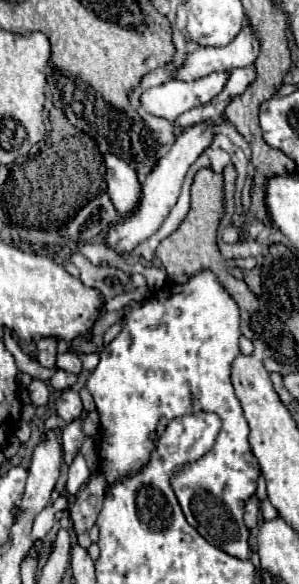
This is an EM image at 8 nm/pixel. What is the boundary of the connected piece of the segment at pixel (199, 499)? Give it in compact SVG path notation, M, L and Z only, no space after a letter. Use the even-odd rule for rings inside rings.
M201 270L191 276L185 284L167 282L161 290L153 292L147 300L131 300L127 306L133 306L121 316L121 332L115 340L101 352L99 366L91 372L87 380L87 390L95 396L95 406L101 416L99 432L99 458L101 472L107 482L115 482L127 472L137 472L149 460L155 442L149 438L151 432L161 432L173 418L181 414L191 414L195 410L215 412L221 418L221 432L215 446L197 462L189 464L171 478L171 486L177 494L177 500L183 508L187 522L213 546L223 552L247 560L249 558L249 530L243 524L245 502L257 490L259 464L253 456L247 436L249 426L245 422L241 404L233 392L231 378L221 370L231 370L233 360L239 356L239 310L233 298L225 294L223 286L209 270Z

